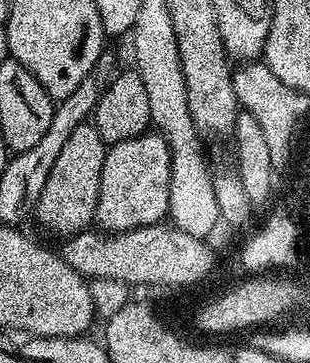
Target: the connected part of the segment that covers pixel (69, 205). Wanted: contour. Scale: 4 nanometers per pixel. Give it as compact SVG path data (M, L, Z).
M86 122L84 124L78 124L75 130L71 130L71 138L67 138L67 142L63 142L63 150L59 150L59 158L55 158L55 166L51 166L51 174L47 177L46 185L43 188L42 194L38 198L38 202L35 209L35 218L46 228L49 232L54 232L55 235L61 236L60 238L68 238L70 236L76 236L77 233L86 231L94 223L97 214L97 203L99 202L99 178L101 177L101 171L103 170L103 158L105 157L105 149L107 145L105 140L99 134L99 130L92 123Z

